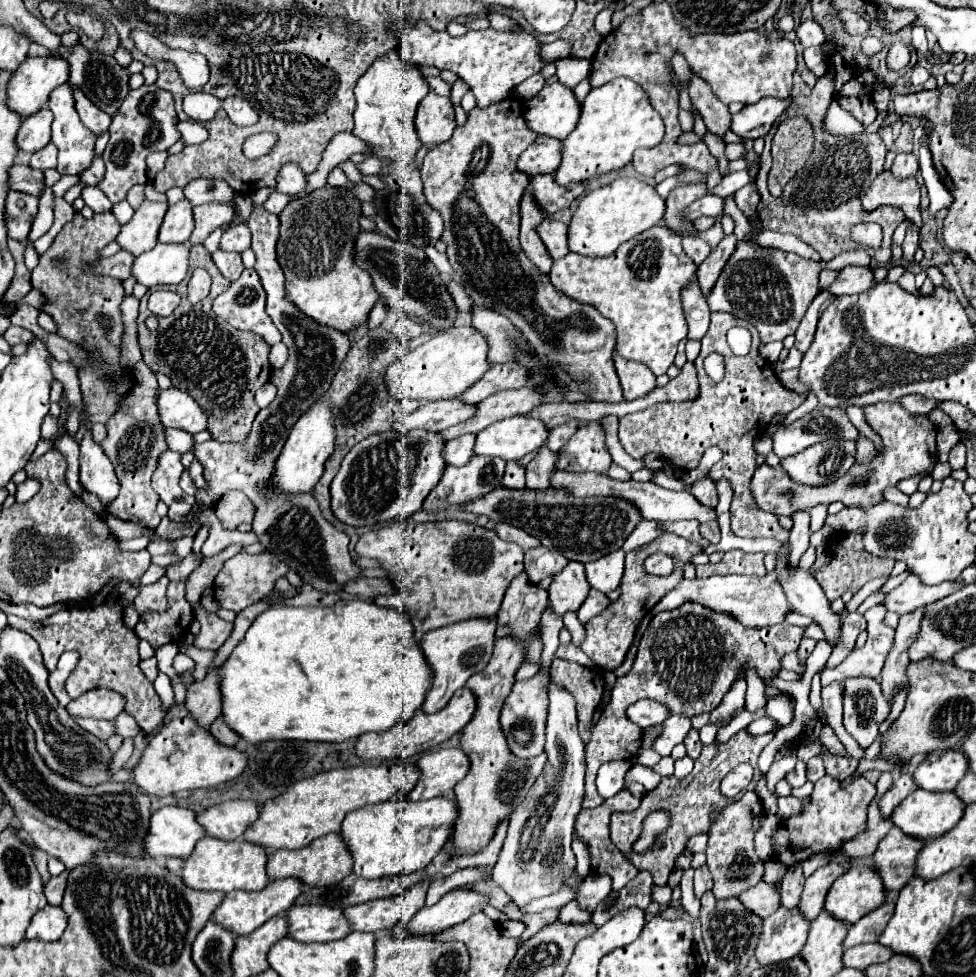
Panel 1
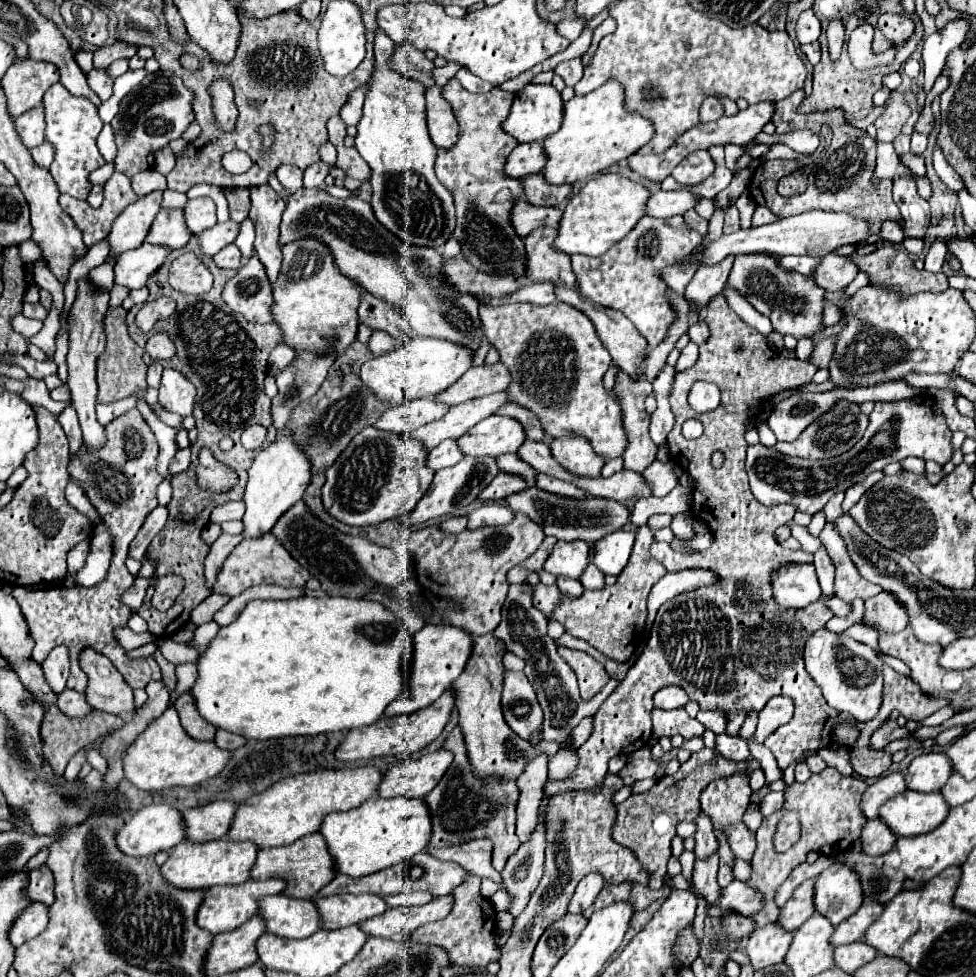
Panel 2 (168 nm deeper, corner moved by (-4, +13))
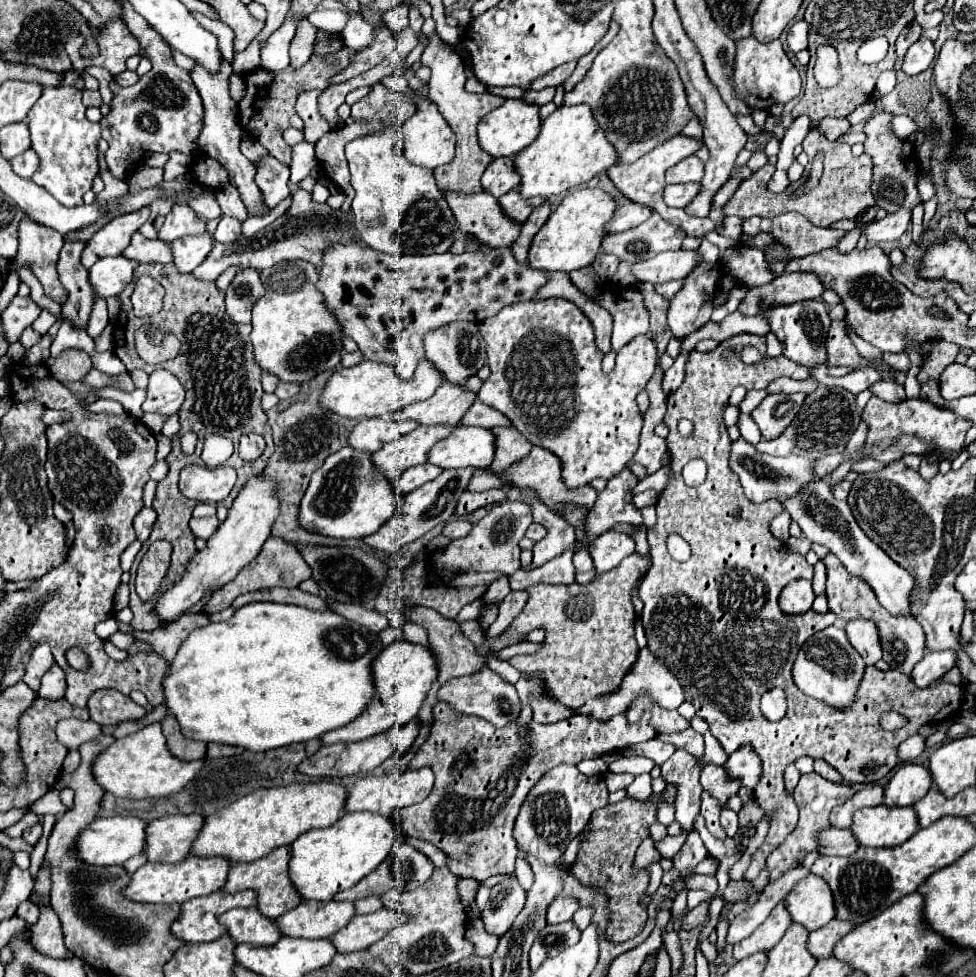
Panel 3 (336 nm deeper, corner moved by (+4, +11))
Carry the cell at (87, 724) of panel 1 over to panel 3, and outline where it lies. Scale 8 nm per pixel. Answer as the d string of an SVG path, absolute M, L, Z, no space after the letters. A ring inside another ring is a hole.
M54 663L52 669L44 675L44 681L40 685L40 697L62 697L66 691L66 681L64 681L64 671Z

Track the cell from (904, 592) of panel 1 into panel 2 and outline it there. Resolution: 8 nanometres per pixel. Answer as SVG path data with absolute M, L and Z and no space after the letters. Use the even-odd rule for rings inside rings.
M882 591L880 595L866 599L866 623L878 625L882 631L898 633L908 625L908 609L896 599L894 593Z

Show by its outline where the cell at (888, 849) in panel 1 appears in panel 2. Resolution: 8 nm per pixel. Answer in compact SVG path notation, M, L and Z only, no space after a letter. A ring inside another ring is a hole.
M874 819L864 825L860 839L862 839L862 849L866 855L884 855L894 849L900 837L896 837L894 831L888 829L888 825L882 819Z

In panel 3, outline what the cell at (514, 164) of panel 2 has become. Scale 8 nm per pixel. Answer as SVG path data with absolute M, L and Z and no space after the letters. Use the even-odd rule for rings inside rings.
M498 157L486 167L482 175L482 189L494 195L496 199L504 193L516 189L520 181L516 181L516 173L512 173L512 157Z

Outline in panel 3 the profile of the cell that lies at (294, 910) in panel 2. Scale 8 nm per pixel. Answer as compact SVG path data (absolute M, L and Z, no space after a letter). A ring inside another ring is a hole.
M232 909L220 915L220 925L226 927L228 935L236 945L250 943L256 947L266 947L276 943L282 933L276 929L274 921L268 921L268 917L260 917L256 909Z

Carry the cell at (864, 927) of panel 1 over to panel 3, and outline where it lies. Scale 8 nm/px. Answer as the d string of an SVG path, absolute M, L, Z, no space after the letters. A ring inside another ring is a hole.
M832 919L828 925L808 933L808 951L816 959L830 957L832 955L832 945L836 945L836 941L840 941L840 937L850 933L850 929L854 929L852 923Z

